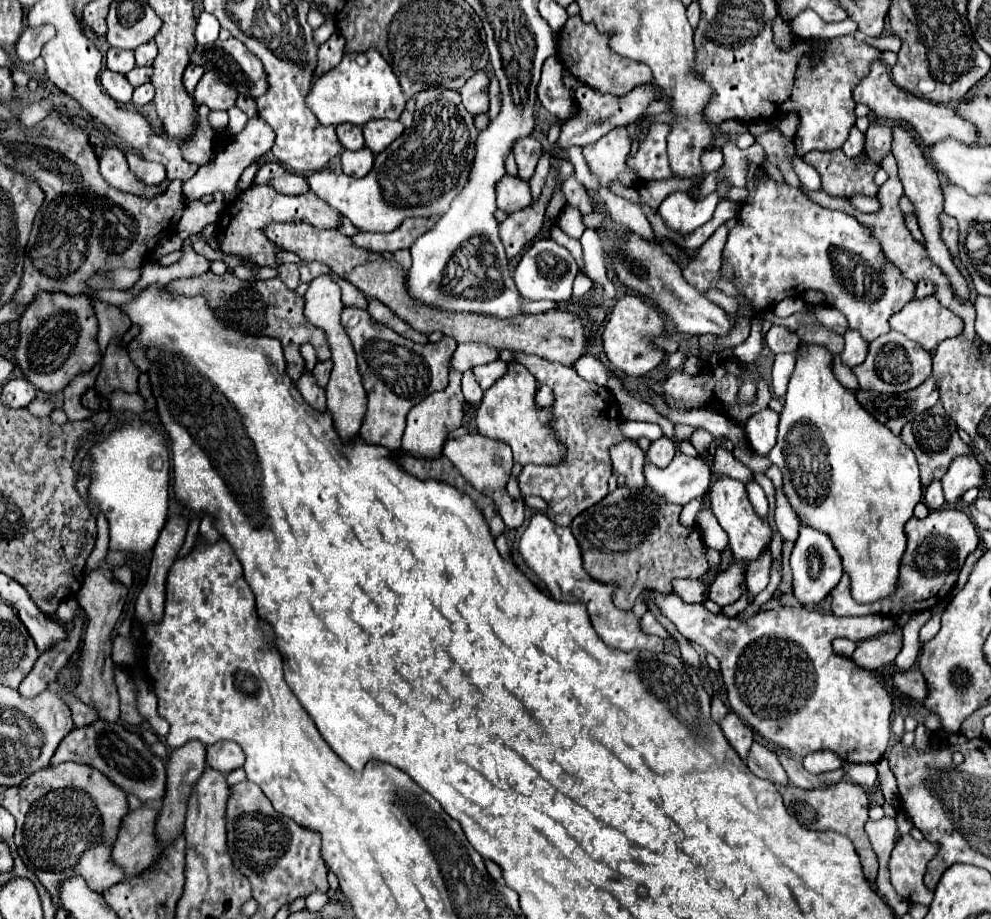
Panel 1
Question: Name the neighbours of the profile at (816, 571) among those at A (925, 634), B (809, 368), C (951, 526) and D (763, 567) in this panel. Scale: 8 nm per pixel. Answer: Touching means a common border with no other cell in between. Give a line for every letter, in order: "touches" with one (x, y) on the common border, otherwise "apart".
A: apart
B: touches (830, 540)
C: touches (835, 586)
D: apart

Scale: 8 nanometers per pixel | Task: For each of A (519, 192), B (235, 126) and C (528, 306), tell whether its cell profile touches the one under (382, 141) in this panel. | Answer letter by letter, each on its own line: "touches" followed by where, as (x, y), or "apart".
A: apart
B: apart
C: apart

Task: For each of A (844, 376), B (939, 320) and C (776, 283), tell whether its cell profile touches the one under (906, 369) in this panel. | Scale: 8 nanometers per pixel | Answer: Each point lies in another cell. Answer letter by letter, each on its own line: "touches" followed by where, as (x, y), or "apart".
A: touches (856, 378)
B: touches (910, 339)
C: touches (880, 335)

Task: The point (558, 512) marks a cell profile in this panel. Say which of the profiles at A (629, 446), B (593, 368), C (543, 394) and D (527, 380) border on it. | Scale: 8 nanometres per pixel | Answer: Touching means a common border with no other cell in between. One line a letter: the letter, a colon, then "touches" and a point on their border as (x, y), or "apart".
A: touches (609, 453)
B: touches (584, 378)
C: touches (552, 392)
D: touches (558, 438)

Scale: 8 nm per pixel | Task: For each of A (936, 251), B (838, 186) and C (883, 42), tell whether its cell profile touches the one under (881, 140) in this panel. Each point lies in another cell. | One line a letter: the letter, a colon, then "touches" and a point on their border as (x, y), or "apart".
A: touches (891, 138)
B: touches (871, 158)
C: apart

